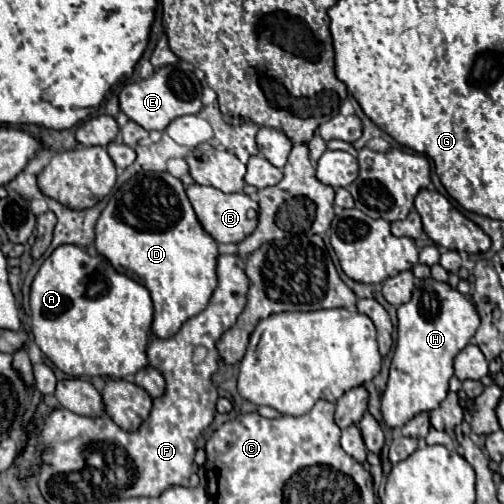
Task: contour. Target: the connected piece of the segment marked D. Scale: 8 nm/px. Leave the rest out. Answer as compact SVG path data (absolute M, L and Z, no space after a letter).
M143 172L127 180L107 202L95 224L95 248L105 256L111 266L143 284L155 304L155 316L151 332L155 338L171 338L179 328L199 314L211 300L213 290L217 288L217 242L203 230L193 212L191 202L185 196L185 188L179 178L169 176L169 172Z

